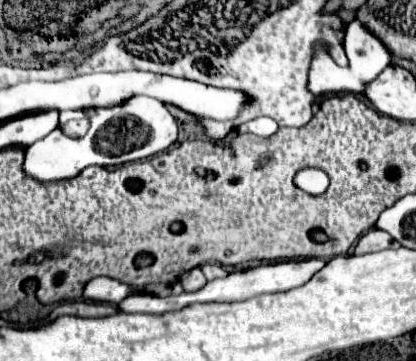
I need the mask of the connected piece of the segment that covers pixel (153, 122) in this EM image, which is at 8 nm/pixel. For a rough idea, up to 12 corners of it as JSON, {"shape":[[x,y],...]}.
{"shape":[[134,95],[82,109],[92,127],[56,127],[26,147],[38,181],[76,177],[166,151],[178,123],[164,103]]}

